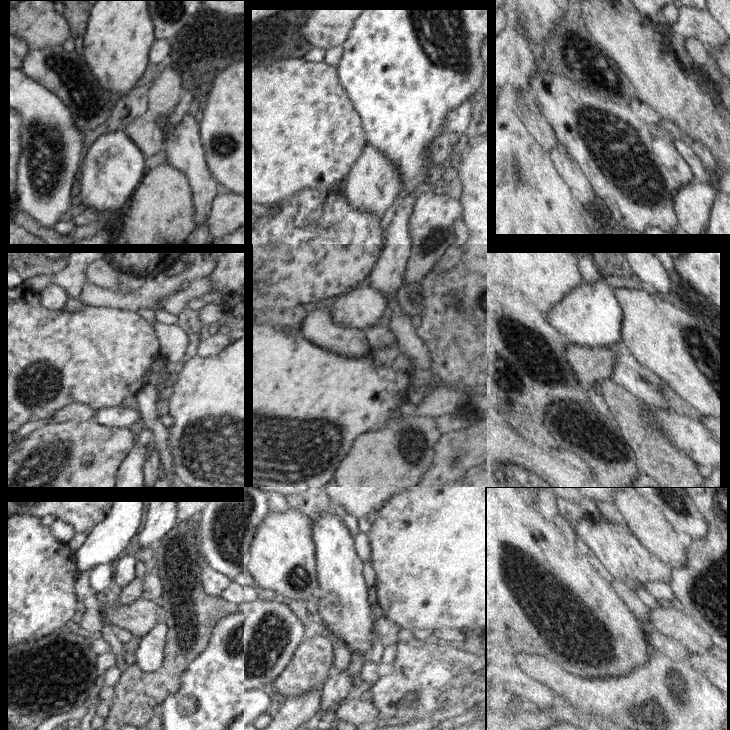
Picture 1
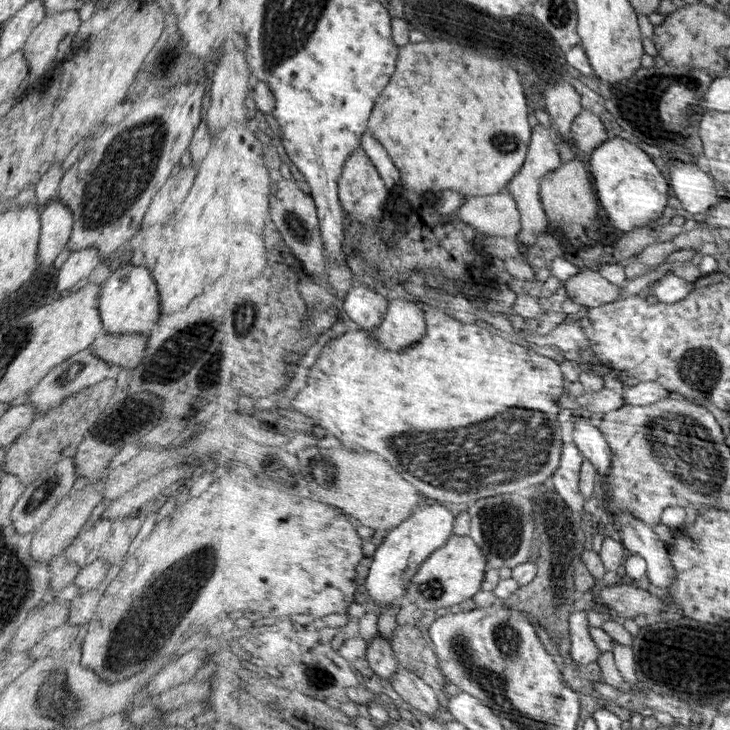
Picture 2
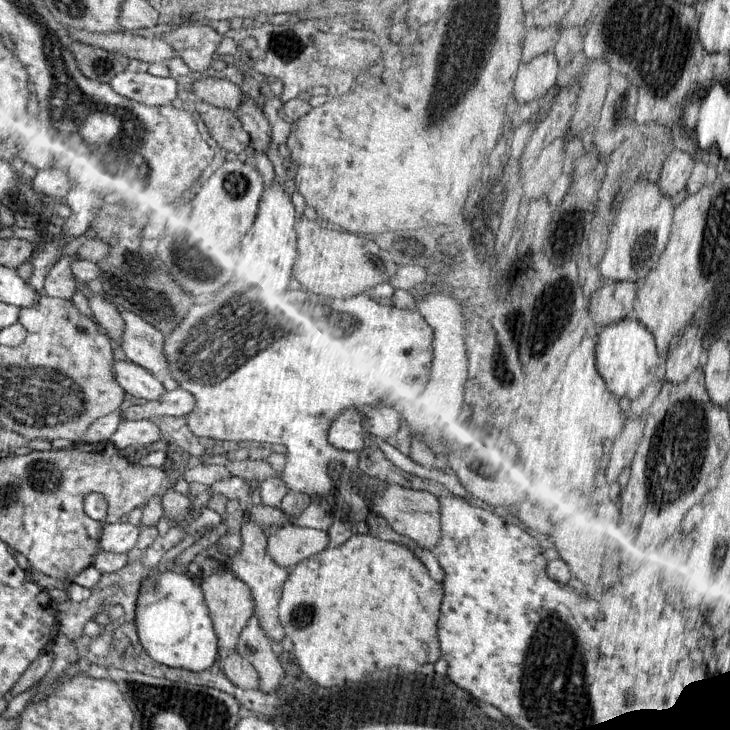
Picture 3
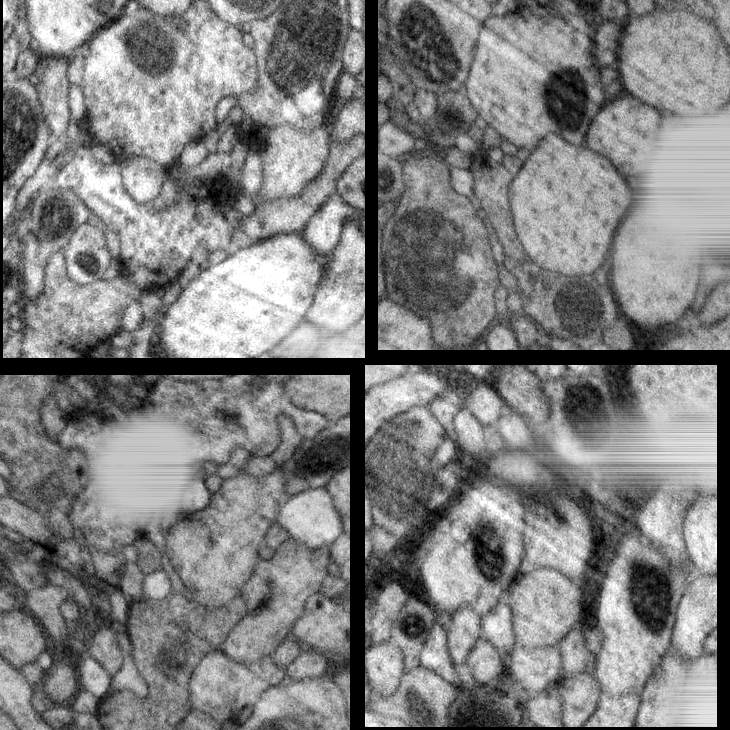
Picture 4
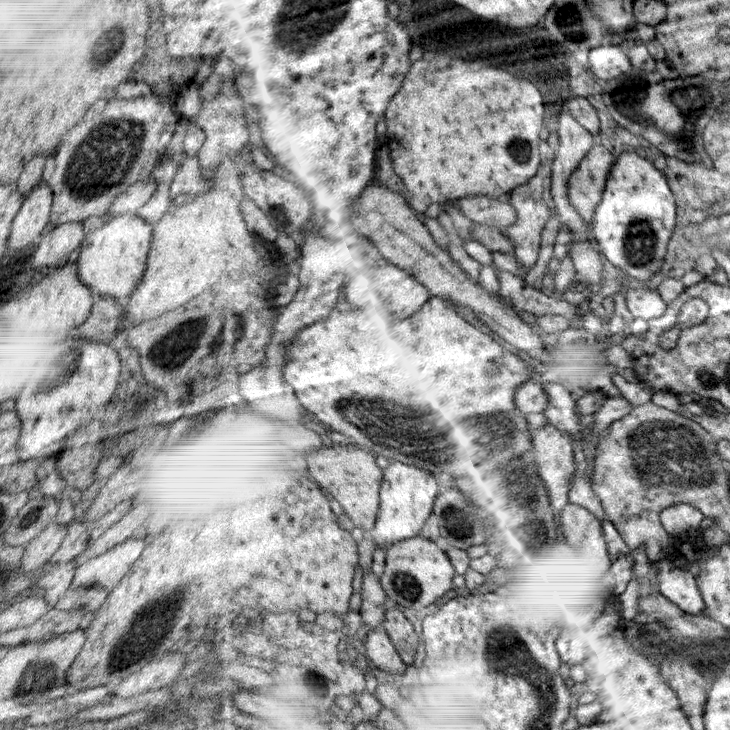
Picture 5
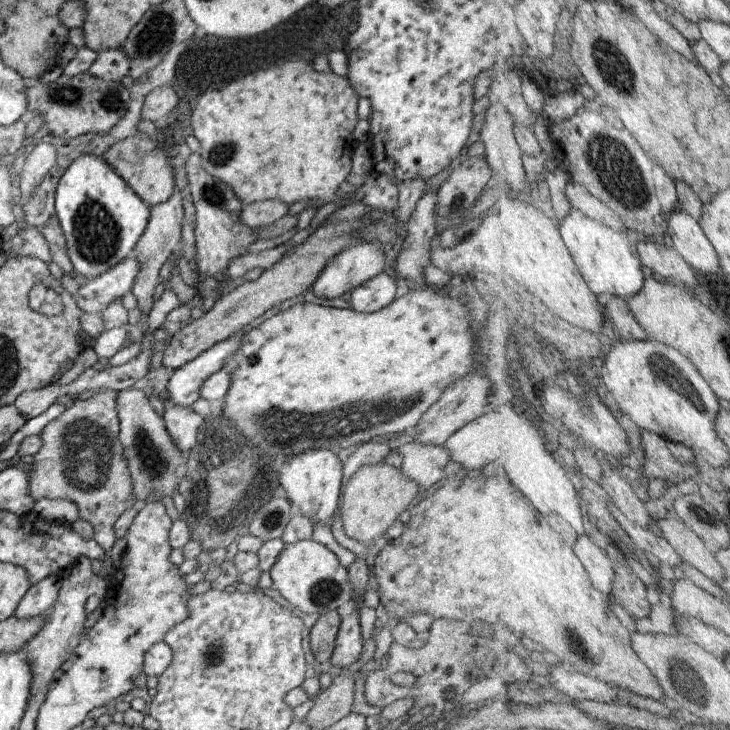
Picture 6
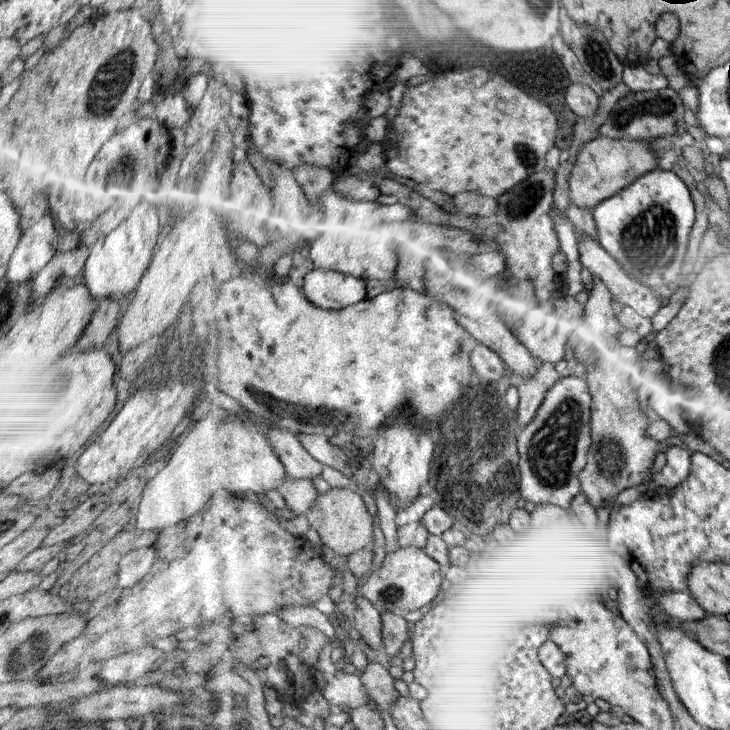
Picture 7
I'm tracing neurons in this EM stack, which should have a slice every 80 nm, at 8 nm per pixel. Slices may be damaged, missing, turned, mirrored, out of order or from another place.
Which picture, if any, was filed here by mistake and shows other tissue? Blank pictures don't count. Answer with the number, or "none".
4

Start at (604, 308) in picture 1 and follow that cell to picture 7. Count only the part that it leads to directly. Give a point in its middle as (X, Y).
(112, 266)

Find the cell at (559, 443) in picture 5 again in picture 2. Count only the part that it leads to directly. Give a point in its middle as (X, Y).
(566, 480)

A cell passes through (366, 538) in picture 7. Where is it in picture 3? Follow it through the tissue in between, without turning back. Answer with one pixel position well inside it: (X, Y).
(339, 264)

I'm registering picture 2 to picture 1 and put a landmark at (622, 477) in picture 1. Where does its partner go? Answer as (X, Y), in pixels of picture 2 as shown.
(92, 459)

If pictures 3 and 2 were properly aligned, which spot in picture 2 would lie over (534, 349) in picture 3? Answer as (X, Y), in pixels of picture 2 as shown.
(204, 332)

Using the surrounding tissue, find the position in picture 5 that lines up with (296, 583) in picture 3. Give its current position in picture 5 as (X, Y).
(514, 178)

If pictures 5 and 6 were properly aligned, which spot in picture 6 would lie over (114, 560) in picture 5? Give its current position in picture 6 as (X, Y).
(611, 563)

